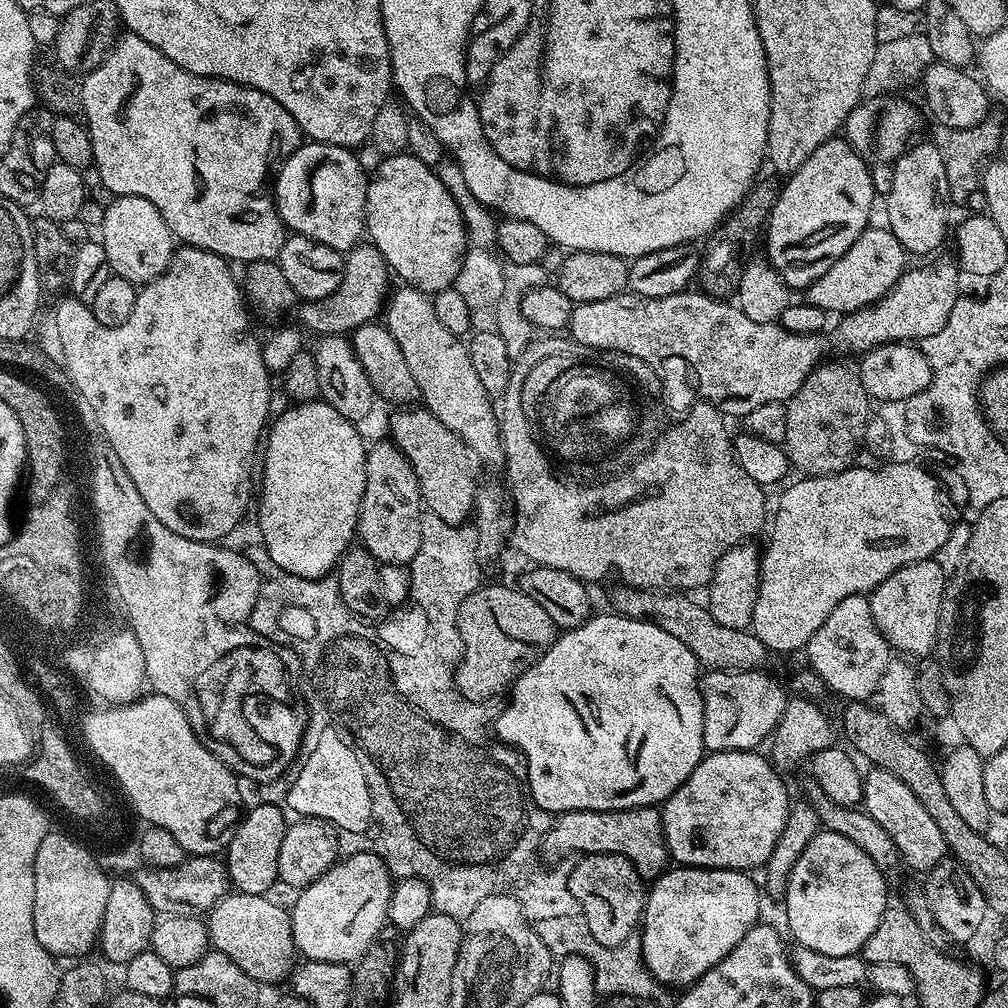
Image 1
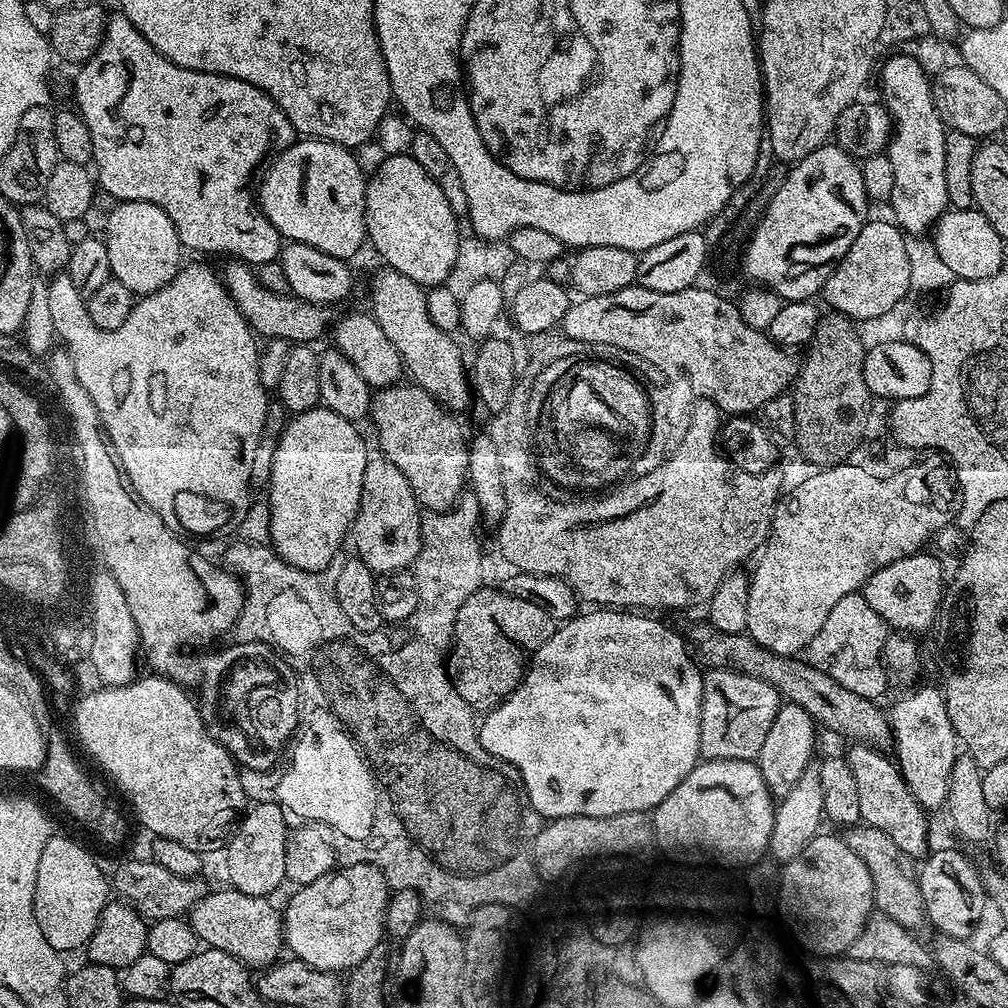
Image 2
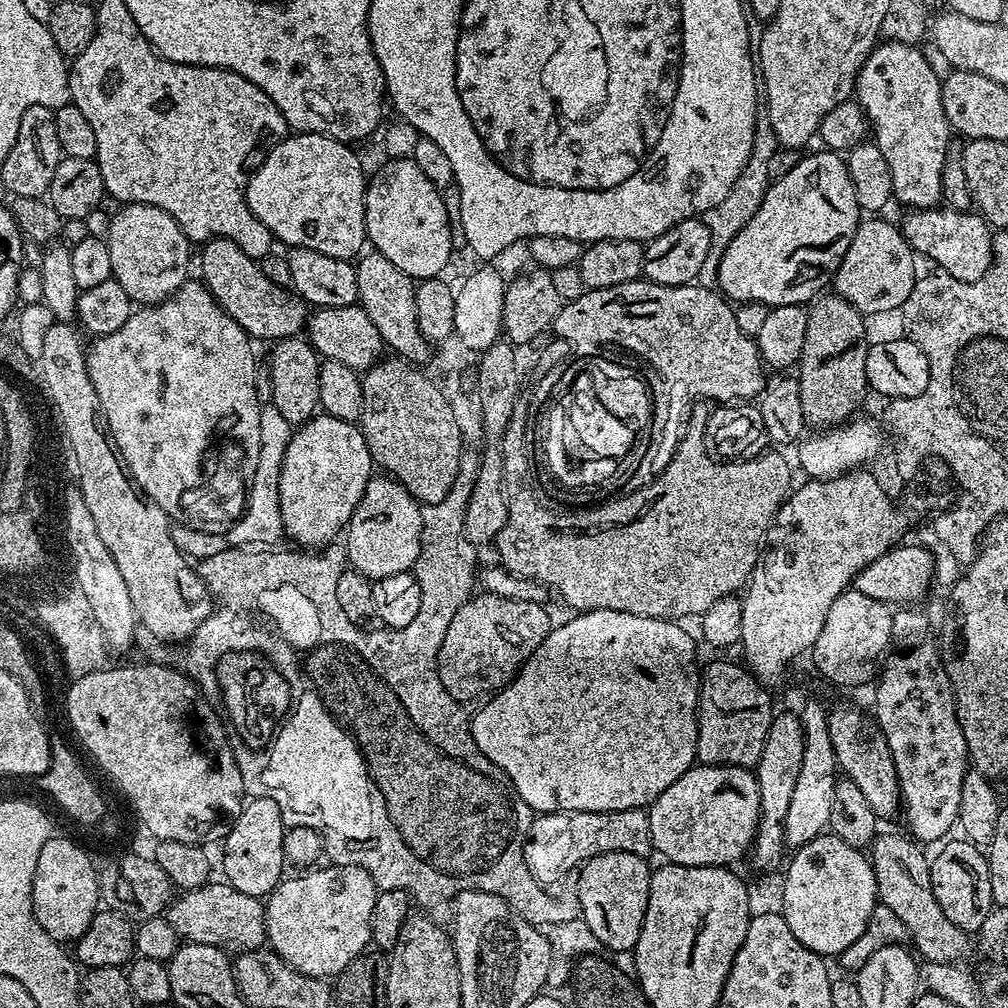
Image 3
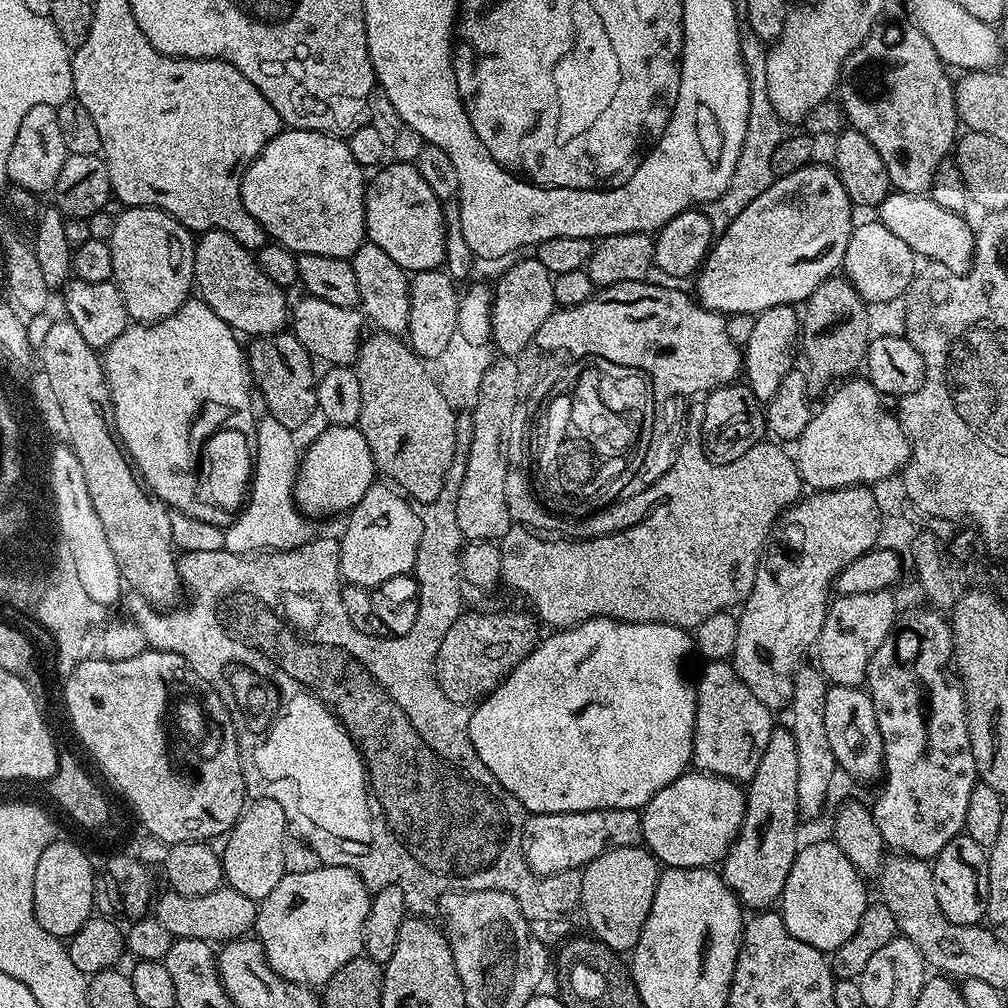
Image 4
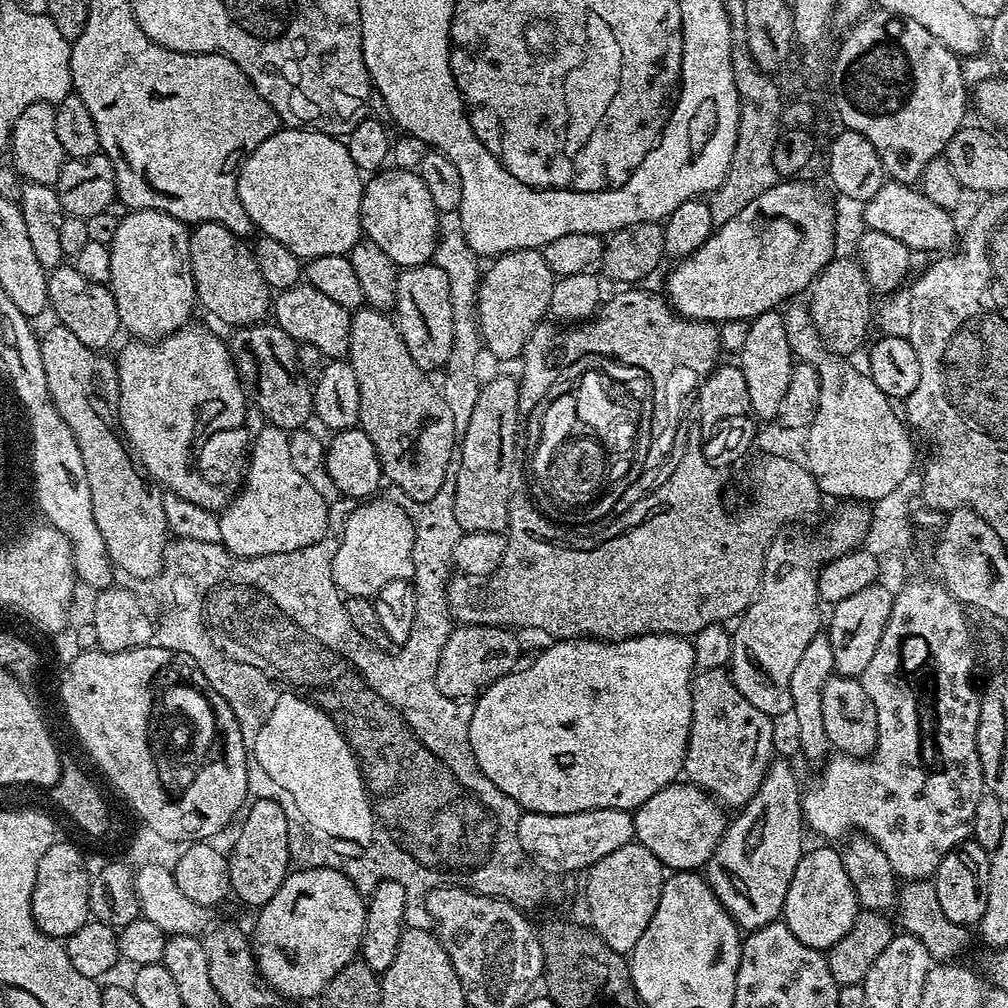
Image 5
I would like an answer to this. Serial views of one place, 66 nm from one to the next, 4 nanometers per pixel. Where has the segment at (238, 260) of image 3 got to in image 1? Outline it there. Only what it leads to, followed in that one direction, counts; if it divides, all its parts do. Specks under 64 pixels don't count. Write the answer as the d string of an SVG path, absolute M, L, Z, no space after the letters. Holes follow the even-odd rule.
M361 242L344 256L342 282L334 294L317 300L305 300L299 305L299 327L305 333L316 332L321 336L343 336L350 334L358 326L373 323L385 311L390 295L388 288L390 269L382 254L371 242Z

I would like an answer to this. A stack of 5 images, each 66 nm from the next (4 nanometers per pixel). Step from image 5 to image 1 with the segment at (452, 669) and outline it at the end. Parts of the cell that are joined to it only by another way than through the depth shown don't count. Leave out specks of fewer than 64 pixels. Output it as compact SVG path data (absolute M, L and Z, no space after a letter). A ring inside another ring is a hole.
M488 582L470 593L462 602L458 610L456 625L462 638L462 654L460 662L456 665L456 687L460 689L464 699L477 705L483 705L483 700L492 700L495 696L503 697L516 683L519 676L527 668L534 666L542 654L556 641L558 629L556 623L530 598L525 592L521 592L519 587L507 588L504 584L494 584L498 582Z

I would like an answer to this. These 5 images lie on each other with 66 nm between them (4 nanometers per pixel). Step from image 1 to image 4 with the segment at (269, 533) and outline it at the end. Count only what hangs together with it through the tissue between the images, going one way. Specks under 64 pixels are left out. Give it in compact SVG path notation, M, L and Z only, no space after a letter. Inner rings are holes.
M333 424L325 427L325 432L320 432L312 440L308 449L304 448L299 457L299 469L295 482L295 505L307 517L328 516L331 512L347 513L370 490L370 486L377 479L378 469L374 458L370 454L370 446L366 446L366 438L359 427L347 424Z

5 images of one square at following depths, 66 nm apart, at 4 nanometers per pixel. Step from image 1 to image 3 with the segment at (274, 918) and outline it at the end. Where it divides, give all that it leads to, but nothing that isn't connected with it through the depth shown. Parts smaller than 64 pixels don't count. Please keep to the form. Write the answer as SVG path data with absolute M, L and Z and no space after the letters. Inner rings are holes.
M209 882L202 888L193 888L177 895L168 905L166 918L170 926L180 936L181 941L190 944L205 944L215 948L223 948L229 954L252 952L265 943L266 933L264 930L264 909L261 897L242 894L242 890L234 890L234 886L227 882Z

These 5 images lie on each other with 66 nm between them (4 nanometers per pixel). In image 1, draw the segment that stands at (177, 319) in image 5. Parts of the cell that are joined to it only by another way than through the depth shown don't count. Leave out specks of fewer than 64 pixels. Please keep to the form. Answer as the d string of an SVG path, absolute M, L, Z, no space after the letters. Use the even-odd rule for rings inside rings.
M137 196L115 197L105 207L104 217L98 229L98 239L106 250L113 273L126 278L131 284L143 286L156 280L168 269L174 251L174 237L166 226L162 214L154 210L151 202Z

